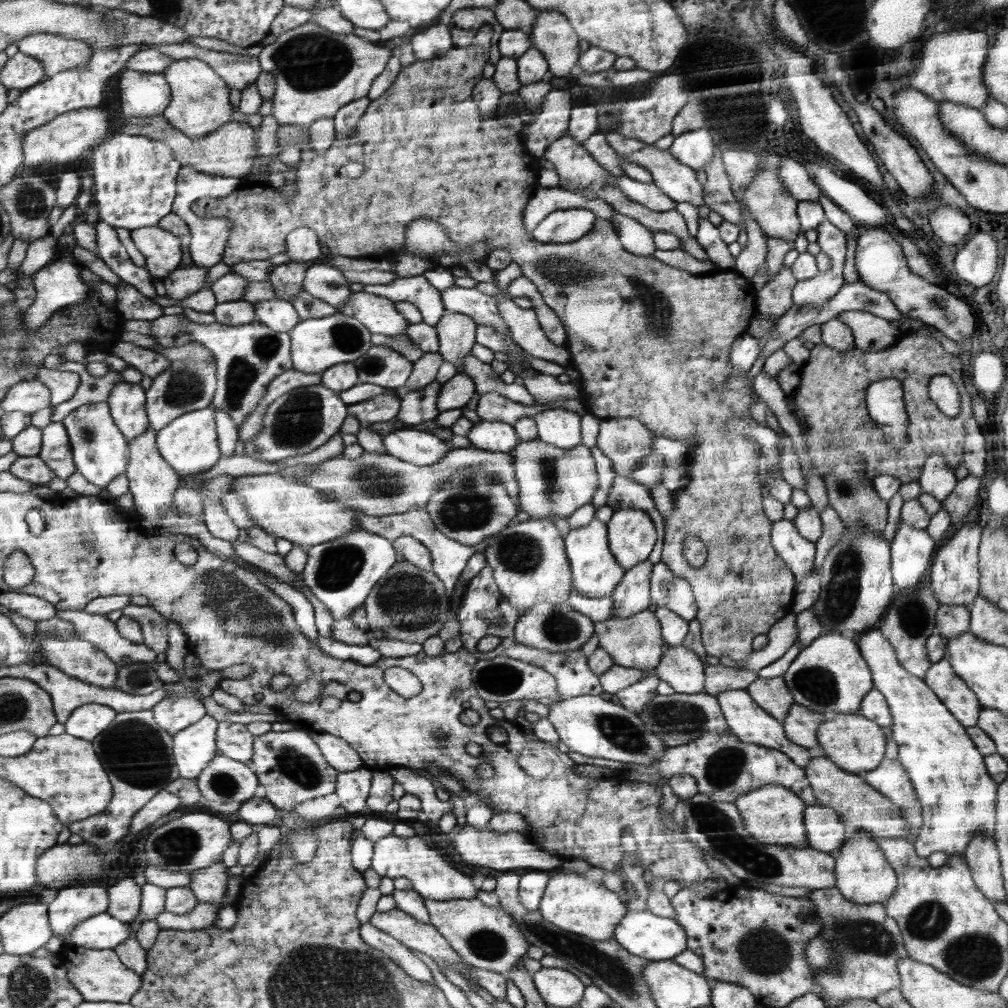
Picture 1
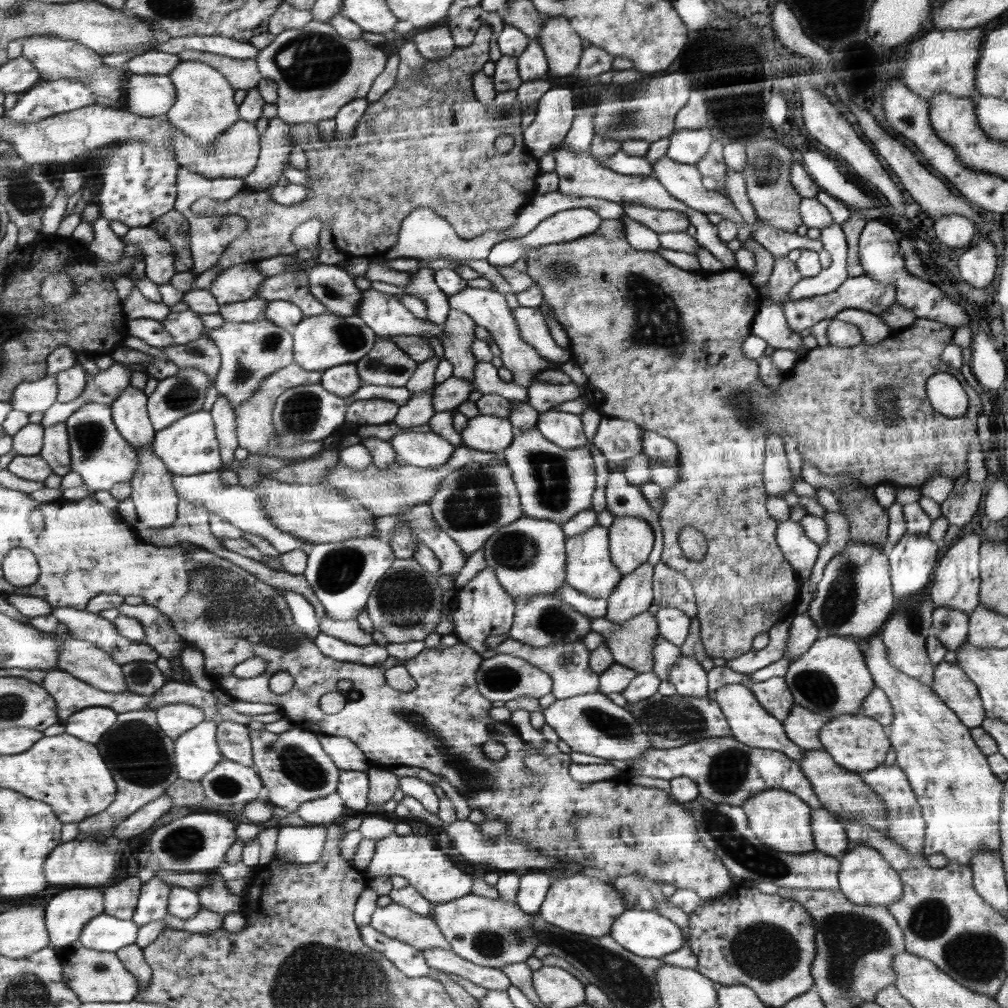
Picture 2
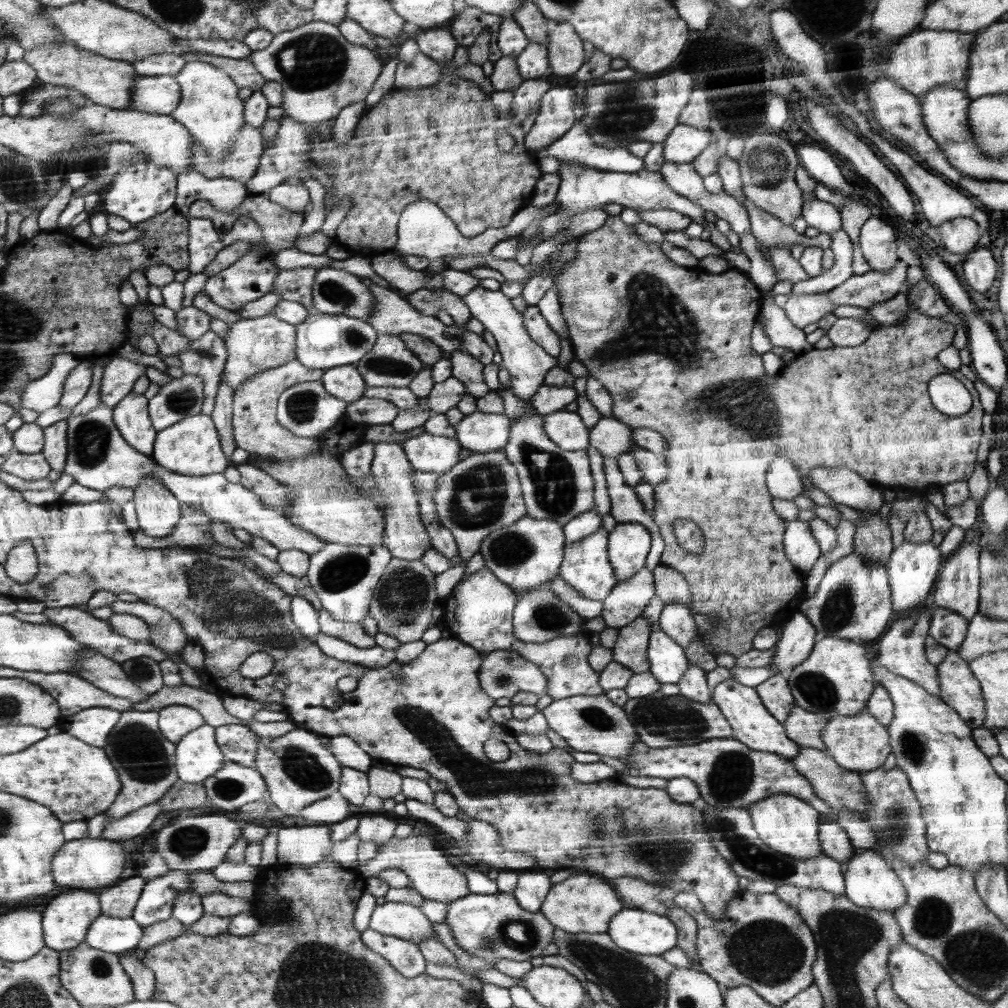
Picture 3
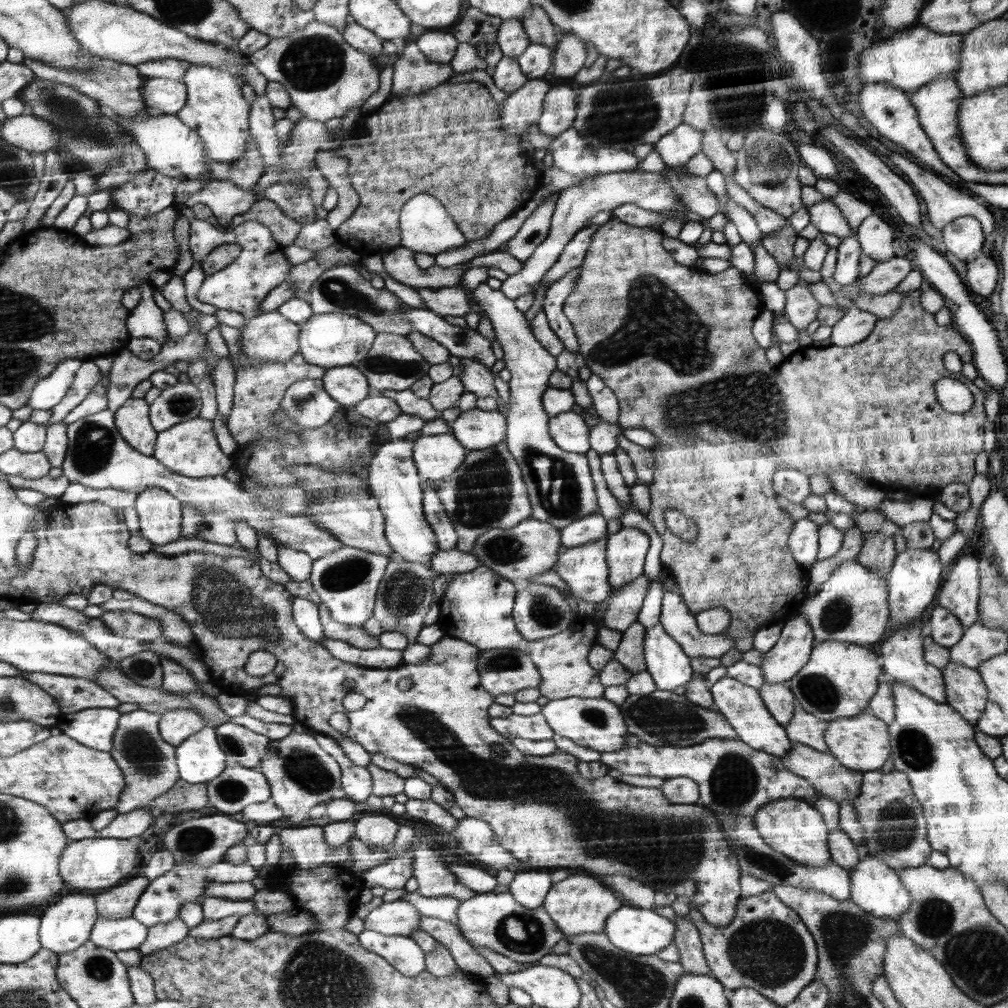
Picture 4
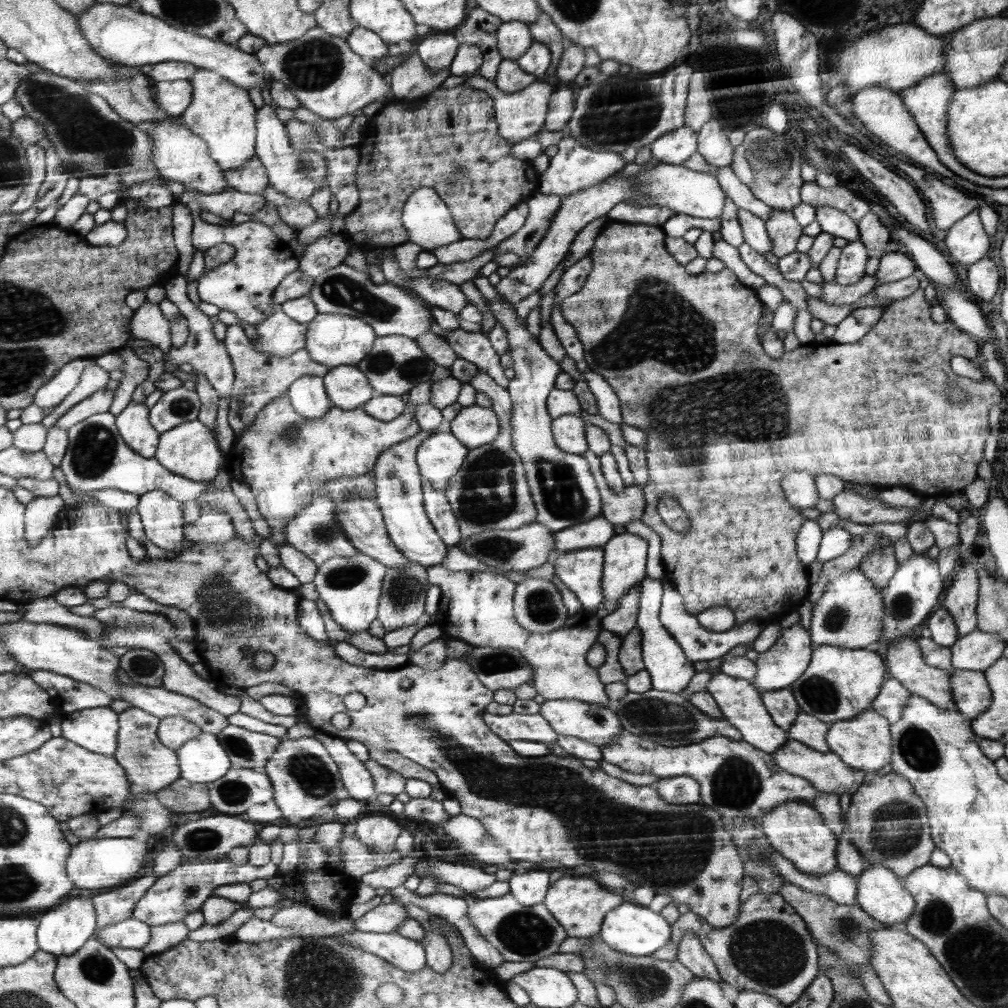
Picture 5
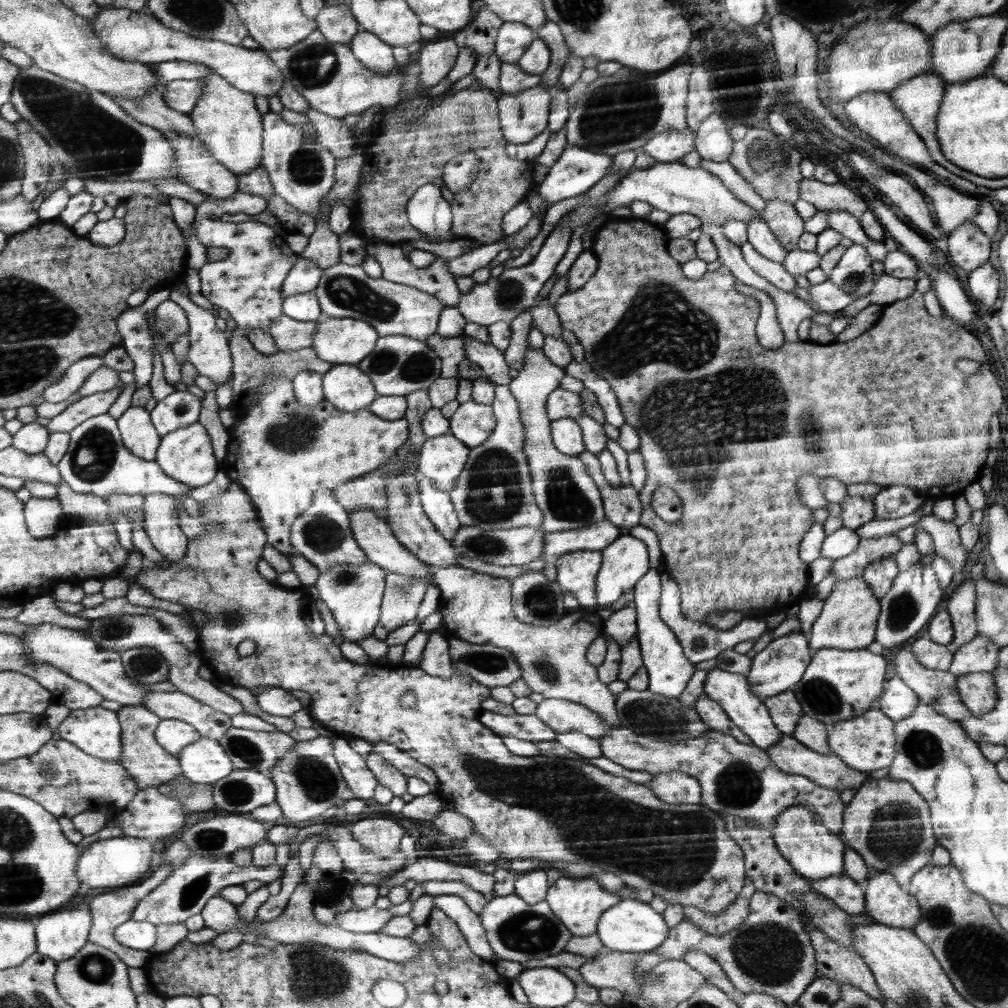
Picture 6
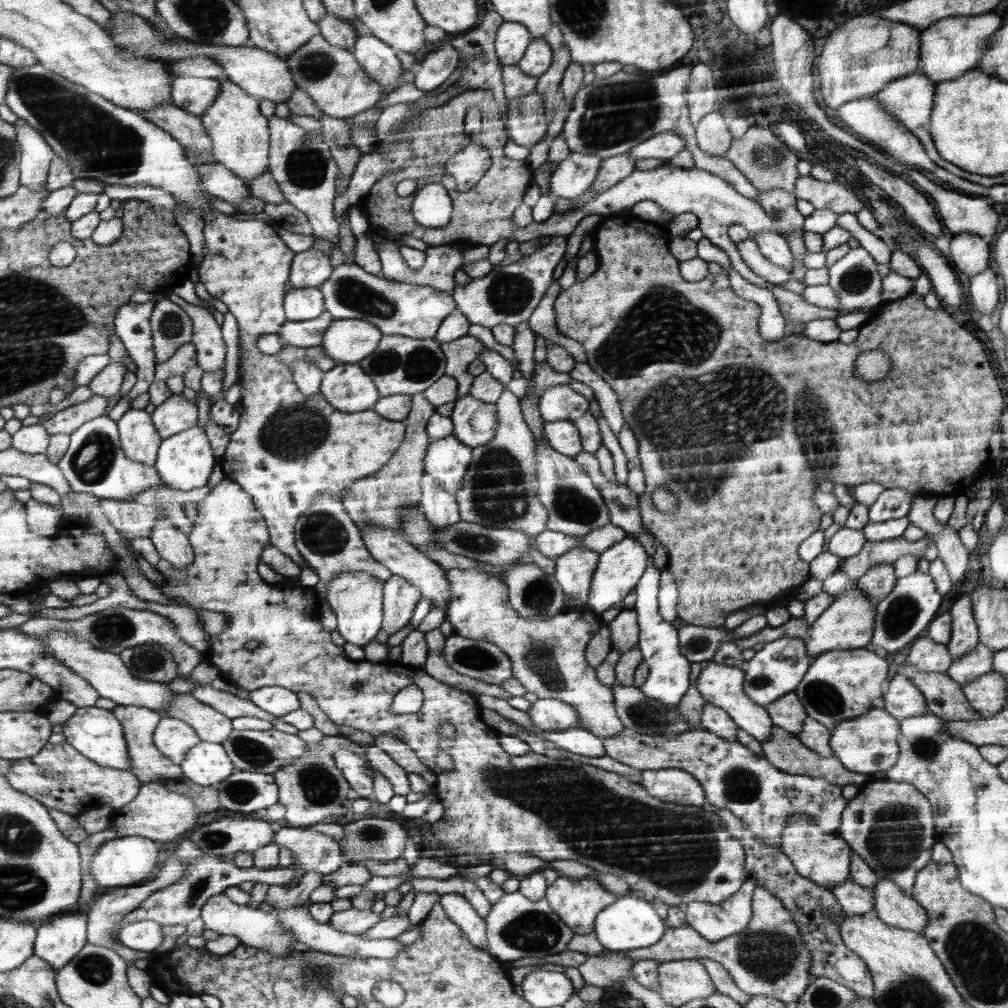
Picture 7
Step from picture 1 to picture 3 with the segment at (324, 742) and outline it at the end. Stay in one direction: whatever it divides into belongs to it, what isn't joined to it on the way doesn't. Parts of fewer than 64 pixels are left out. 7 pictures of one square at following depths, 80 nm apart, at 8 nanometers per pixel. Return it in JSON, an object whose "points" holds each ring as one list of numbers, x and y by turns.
{"points":[[340,735,326,738,327,749,337,755,338,761,345,768,354,768,362,772,367,772,374,766,374,759,358,746,355,740,349,736]]}

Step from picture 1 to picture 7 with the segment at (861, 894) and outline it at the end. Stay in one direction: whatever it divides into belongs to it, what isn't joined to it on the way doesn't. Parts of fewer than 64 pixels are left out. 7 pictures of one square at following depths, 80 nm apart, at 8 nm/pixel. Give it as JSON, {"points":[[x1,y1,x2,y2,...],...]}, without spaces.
{"points":[[879,879,873,886,873,915,890,926,922,933,930,922,925,907,888,879]]}

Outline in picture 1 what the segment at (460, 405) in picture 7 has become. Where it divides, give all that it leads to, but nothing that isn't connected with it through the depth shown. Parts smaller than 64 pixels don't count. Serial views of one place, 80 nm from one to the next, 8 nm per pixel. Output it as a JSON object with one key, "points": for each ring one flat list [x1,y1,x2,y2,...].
{"points":[[490,420,474,423,466,437,476,448,503,453,510,453,520,441,516,427,510,423]]}

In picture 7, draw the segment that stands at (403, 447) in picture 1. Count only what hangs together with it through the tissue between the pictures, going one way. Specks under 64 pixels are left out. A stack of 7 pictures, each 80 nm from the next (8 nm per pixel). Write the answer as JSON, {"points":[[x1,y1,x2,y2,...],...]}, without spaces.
{"points":[[453,435,431,440,423,458,424,472,436,478,447,491,455,493,464,486,473,449]]}

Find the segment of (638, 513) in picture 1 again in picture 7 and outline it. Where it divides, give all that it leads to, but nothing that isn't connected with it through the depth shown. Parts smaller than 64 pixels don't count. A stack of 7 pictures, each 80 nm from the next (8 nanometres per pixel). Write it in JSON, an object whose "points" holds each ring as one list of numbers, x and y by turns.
{"points":[[633,535,624,537,619,543,610,546,601,553,600,561,596,565,593,580,590,582,589,602,585,608,596,612,599,616,604,611,614,608,640,584,650,564,648,552,640,541,633,539]]}

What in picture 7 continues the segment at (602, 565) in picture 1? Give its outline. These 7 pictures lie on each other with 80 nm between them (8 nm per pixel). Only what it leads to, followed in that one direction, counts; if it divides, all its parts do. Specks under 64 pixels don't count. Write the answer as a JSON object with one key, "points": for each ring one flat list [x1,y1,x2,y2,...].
{"points":[[577,546,555,559,555,578,562,590,570,594,570,599,582,601,582,606,589,602,590,582,600,557,598,551,590,550,586,546]]}

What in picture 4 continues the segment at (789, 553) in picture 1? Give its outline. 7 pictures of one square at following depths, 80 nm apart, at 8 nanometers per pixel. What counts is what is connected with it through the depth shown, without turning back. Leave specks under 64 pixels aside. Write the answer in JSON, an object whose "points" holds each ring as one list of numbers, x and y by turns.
{"points":[[807,517,797,520,788,535,788,548,798,565,810,568,818,559,819,525]]}

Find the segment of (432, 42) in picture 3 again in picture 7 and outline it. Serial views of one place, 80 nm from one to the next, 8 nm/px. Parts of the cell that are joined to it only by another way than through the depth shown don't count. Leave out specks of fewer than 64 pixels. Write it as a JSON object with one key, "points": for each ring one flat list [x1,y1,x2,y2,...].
{"points":[[451,43,440,44,423,58,420,71,414,76,414,86,425,92,444,88,449,84,449,78,457,70,460,61,457,48]]}

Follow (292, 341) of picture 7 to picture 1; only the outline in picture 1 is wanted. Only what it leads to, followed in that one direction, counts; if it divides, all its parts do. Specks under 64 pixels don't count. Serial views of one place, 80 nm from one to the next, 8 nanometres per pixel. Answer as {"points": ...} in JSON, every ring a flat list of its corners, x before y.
{"points":[[190,321,185,326,192,342,209,348,216,357,217,387,211,406,227,412,236,428,257,408,266,394,268,385,276,376,293,368,291,360,291,337,289,333,276,332,265,324,254,322,240,326,214,323,201,325]]}

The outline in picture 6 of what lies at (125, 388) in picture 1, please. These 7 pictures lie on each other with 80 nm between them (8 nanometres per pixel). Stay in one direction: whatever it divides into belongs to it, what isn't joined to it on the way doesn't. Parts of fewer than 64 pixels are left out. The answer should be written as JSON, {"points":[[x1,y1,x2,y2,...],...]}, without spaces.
{"points":[[131,406,117,418,117,426,128,450,143,459,155,460,162,436,153,425,152,413,145,407]]}

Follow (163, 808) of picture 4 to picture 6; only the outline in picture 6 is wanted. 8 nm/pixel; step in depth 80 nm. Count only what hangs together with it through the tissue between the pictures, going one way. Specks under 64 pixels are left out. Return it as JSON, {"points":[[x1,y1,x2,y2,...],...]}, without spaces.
{"points":[[184,775,178,776,176,780,158,785,157,789,164,796,177,798,182,808,188,813,204,812,214,806,212,785,192,782]]}

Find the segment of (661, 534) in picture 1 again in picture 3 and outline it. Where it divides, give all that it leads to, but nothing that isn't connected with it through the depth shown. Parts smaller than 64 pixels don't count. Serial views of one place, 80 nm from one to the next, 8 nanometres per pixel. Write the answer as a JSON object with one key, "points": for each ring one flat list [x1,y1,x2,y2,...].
{"points":[[605,458,603,463,607,493,611,502,611,515,618,523,640,523,650,531,651,549,647,565,653,572,661,565,661,555,665,547,659,526,655,523,653,515,648,514,644,505,640,503,634,487,624,480,617,459]]}

